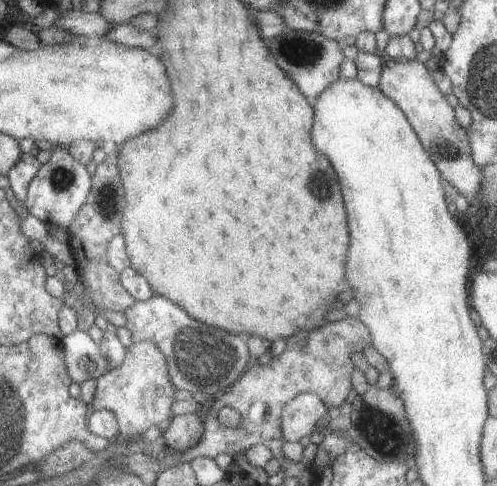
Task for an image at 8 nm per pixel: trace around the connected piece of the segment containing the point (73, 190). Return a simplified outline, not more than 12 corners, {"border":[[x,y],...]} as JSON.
{"border":[[53,148],[22,205],[46,227],[64,227],[83,205],[90,175]]}

